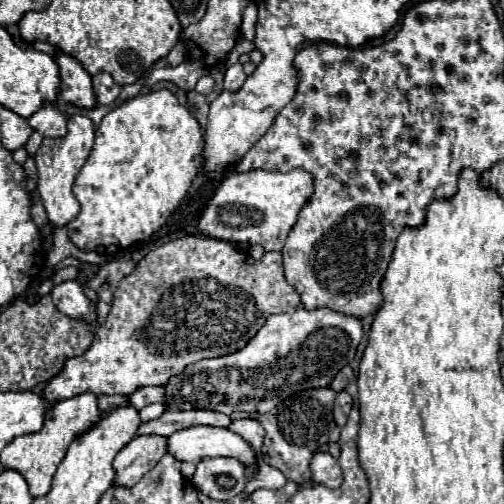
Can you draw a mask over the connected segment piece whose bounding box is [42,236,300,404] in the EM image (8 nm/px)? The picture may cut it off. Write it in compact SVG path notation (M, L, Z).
M184 236L148 252L114 292L110 314L102 326L96 328L90 348L64 362L64 368L48 380L42 390L44 400L56 402L76 394L124 394L130 396L142 386L162 386L182 368L202 360L236 352L262 328L270 314L296 310L300 306L298 292L286 282L282 270L282 254L266 252L262 260L250 260L248 254L234 250L228 242L210 236Z

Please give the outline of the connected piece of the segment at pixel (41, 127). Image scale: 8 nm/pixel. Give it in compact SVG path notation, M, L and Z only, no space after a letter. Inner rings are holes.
M44 102L42 108L28 118L28 124L34 130L38 130L42 136L64 136L66 134L66 116L52 102Z

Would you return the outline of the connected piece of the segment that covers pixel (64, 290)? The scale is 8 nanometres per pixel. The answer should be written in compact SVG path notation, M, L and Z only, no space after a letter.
M66 280L62 284L56 284L50 292L50 298L54 306L70 316L70 318L84 318L88 322L96 322L96 306L88 300L82 286L76 280Z

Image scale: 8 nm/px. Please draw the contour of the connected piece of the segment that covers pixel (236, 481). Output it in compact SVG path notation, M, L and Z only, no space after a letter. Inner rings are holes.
M212 458L196 464L192 484L214 500L230 500L244 490L246 470L234 458Z

